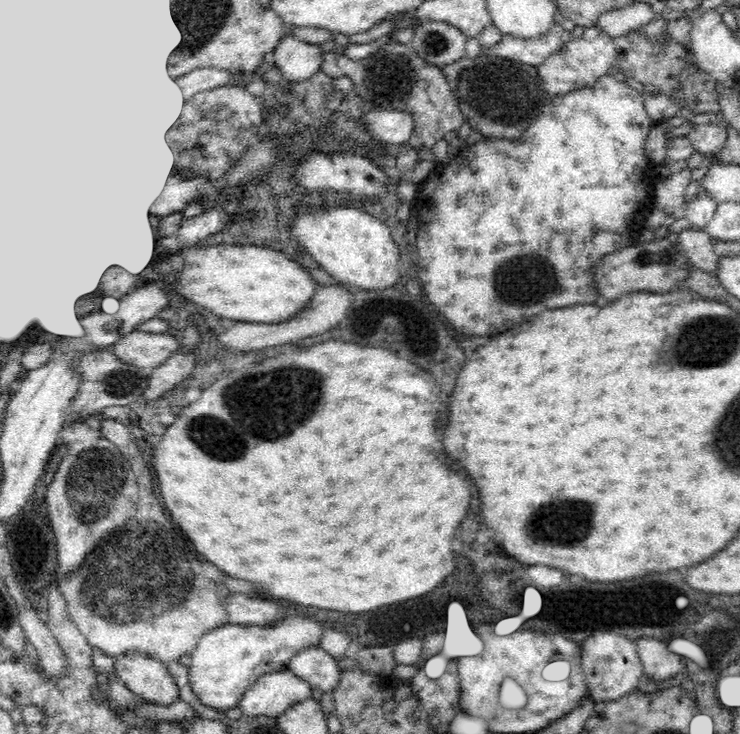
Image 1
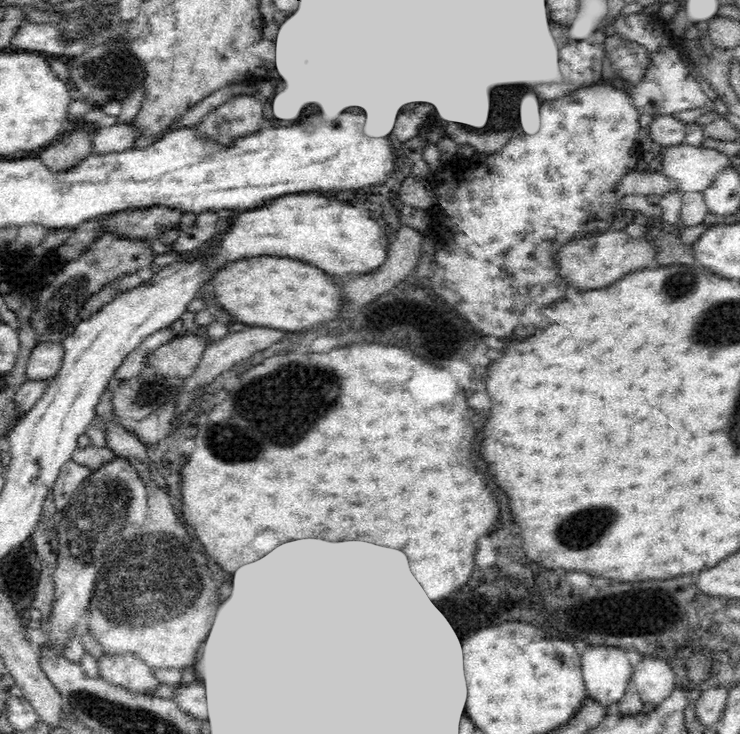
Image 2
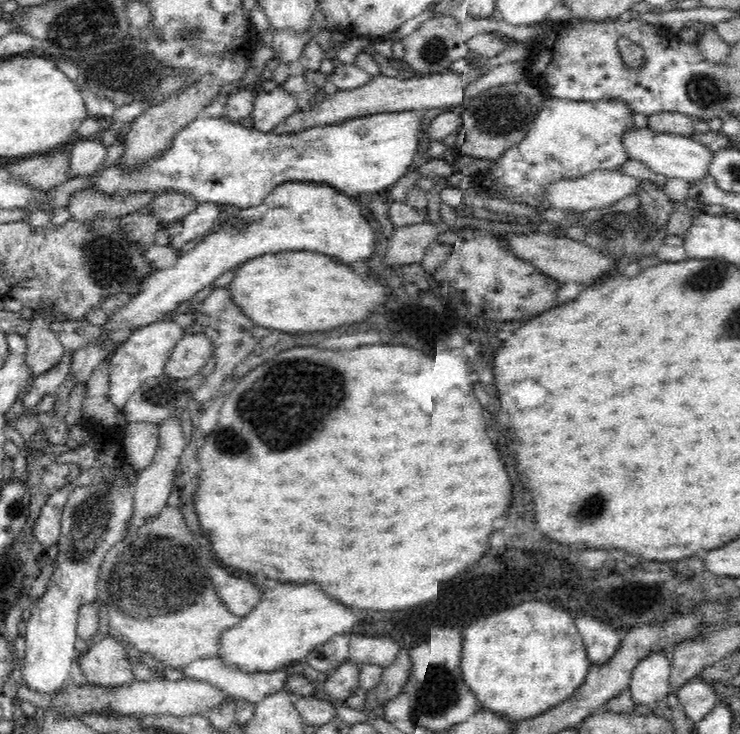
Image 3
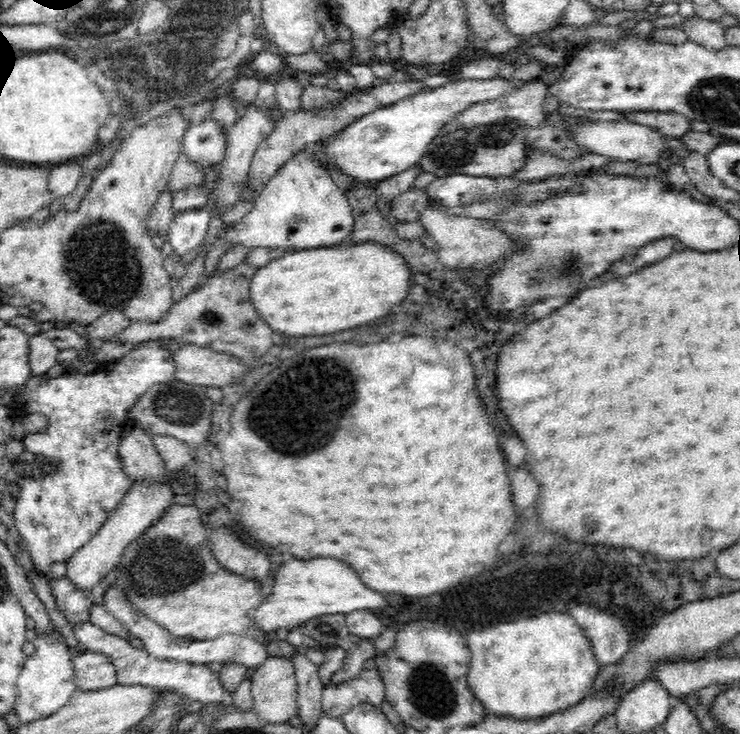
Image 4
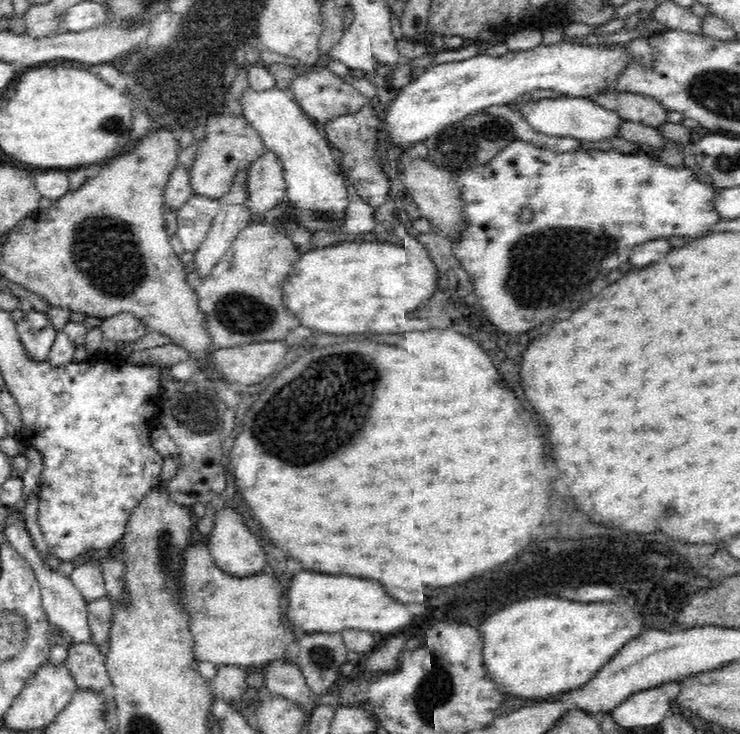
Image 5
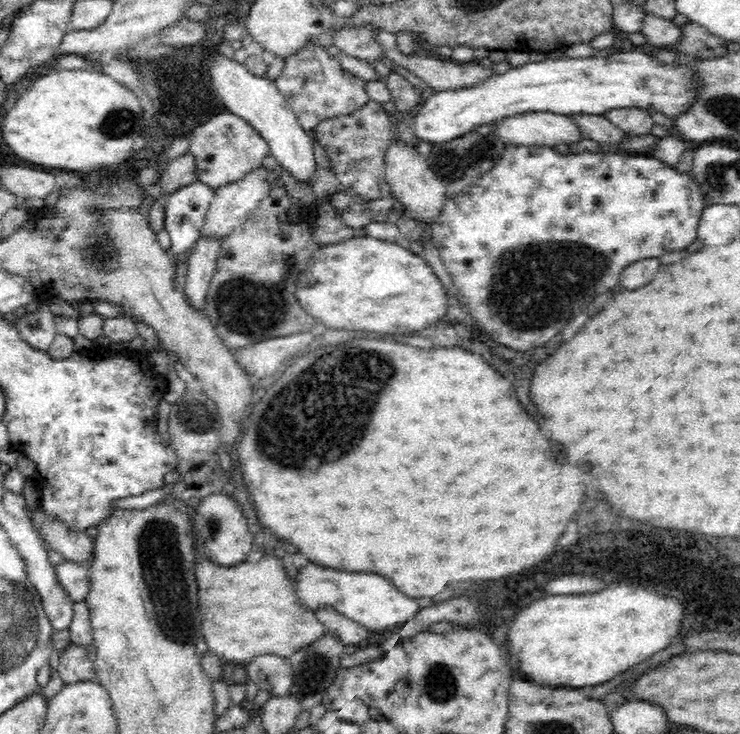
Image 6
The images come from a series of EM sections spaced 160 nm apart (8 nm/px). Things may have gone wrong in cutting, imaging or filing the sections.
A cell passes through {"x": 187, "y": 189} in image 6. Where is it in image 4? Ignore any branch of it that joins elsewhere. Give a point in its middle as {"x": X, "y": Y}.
{"x": 188, "y": 231}

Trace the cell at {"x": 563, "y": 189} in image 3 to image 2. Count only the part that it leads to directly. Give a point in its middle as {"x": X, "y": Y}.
{"x": 636, "y": 183}

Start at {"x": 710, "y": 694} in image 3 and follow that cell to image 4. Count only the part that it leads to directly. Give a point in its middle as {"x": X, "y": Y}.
{"x": 682, "y": 727}

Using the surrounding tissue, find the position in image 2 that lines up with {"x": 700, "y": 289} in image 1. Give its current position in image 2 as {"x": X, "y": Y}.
{"x": 696, "y": 275}

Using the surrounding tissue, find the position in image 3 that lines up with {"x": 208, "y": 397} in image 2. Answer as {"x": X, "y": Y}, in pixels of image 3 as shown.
{"x": 201, "y": 397}

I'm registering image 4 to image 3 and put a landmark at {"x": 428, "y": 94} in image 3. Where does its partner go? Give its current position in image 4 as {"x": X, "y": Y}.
{"x": 420, "y": 96}

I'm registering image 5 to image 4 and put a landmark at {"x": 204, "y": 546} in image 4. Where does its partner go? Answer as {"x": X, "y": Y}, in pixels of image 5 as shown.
{"x": 204, "y": 559}

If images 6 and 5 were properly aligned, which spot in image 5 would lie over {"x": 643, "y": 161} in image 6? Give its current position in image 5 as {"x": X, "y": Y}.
{"x": 648, "y": 145}

